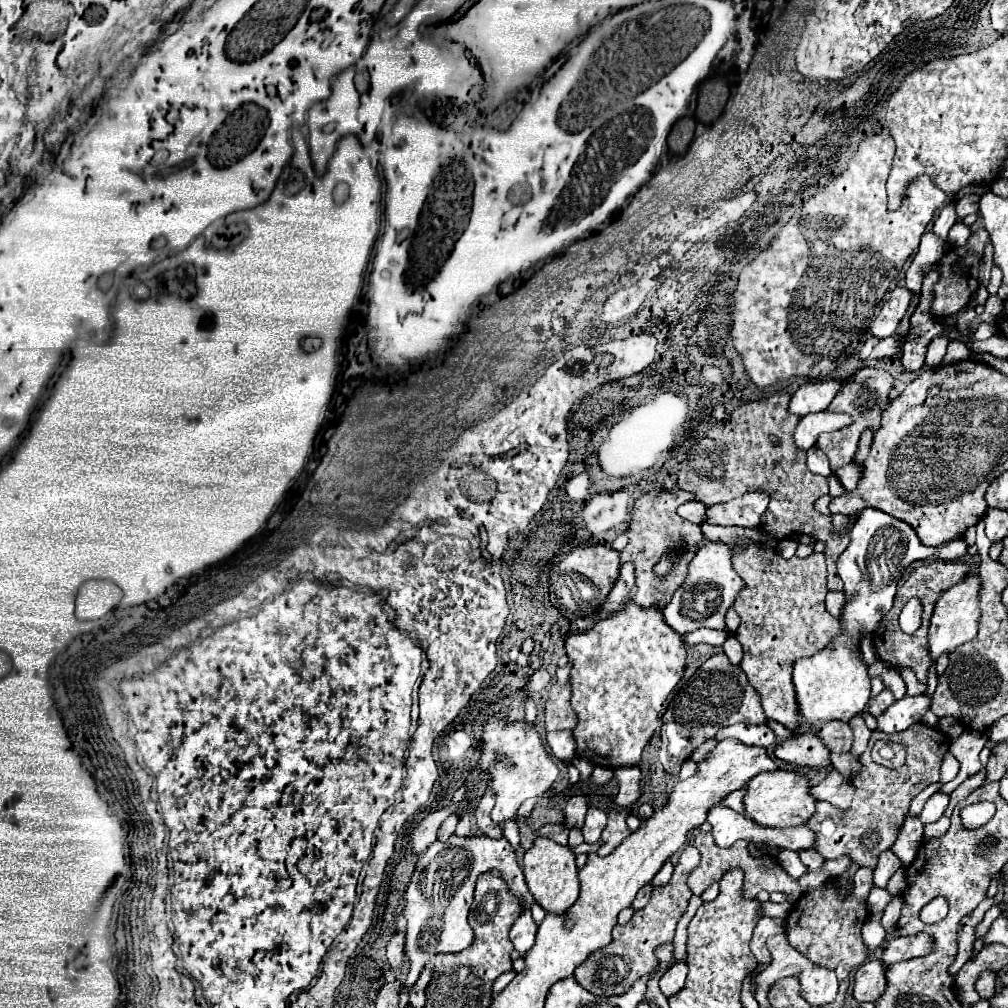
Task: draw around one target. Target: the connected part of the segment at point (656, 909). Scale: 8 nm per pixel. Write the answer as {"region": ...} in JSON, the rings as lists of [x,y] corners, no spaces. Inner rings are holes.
{"region":[[[688,845],[678,865],[674,867],[674,875],[668,885],[658,887],[652,891],[652,897],[648,905],[634,913],[634,917],[626,925],[616,925],[612,933],[612,943],[606,945],[600,951],[594,951],[588,961],[576,967],[574,979],[590,993],[594,995],[620,995],[630,989],[630,985],[640,979],[644,973],[652,971],[658,965],[658,959],[654,957],[654,949],[660,943],[666,943],[674,937],[676,923],[682,917],[682,913],[688,907],[690,895],[686,893],[686,879],[688,875],[700,865],[700,851],[694,845]]]}

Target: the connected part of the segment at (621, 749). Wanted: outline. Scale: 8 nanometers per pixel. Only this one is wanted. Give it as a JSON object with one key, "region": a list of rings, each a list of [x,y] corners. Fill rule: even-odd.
{"region":[[[626,601],[618,611],[610,613],[606,619],[596,621],[586,633],[572,633],[566,639],[566,655],[572,663],[570,705],[578,715],[578,725],[572,729],[576,741],[576,759],[588,759],[602,767],[632,767],[640,765],[640,755],[652,733],[658,727],[658,715],[662,703],[676,687],[684,675],[686,643],[680,633],[676,633],[662,617],[662,607],[640,607],[634,601]]]}

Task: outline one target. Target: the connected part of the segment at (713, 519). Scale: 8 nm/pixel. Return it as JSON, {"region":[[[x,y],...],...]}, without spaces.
{"region":[[[759,491],[748,493],[728,503],[718,503],[708,507],[704,523],[758,527],[766,507],[768,507],[768,495]]]}

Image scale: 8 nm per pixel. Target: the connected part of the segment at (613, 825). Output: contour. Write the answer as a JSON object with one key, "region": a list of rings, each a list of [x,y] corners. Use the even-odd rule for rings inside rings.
{"region":[[[610,809],[608,811],[608,825],[602,831],[602,845],[598,849],[598,855],[610,855],[628,835],[630,829],[626,827],[626,817],[628,809]]]}

